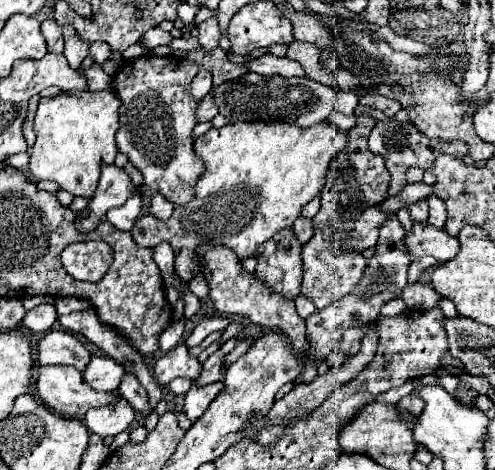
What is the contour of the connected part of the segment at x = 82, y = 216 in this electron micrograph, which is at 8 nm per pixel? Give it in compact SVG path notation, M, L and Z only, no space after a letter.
M104 164L94 196L88 200L88 206L82 212L76 212L74 228L84 234L92 232L102 222L106 212L110 208L124 204L126 198L134 190L138 190L138 188L130 182L130 178L126 176L126 172L122 168L118 168L114 164L112 166Z

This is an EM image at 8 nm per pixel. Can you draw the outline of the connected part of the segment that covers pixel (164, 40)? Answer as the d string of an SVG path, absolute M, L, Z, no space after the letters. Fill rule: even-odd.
M150 28L150 30L142 36L140 44L148 46L148 48L156 48L156 46L162 46L162 44L170 44L172 40L174 40L174 38L172 38L170 32L164 32L164 30L160 30L160 28Z

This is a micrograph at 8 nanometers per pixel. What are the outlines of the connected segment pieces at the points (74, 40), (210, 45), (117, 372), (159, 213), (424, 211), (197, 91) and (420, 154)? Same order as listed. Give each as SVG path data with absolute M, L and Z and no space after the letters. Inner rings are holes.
M64 26L64 50L62 54L66 56L68 64L74 68L74 70L80 70L80 64L82 60L86 58L86 52L88 52L88 46L86 42L82 42L78 36L76 36L76 30L72 26Z
M208 18L204 22L198 24L198 40L200 40L200 46L210 52L218 46L218 38L220 38L220 28L218 28L218 22L216 18Z
M90 358L84 370L84 382L98 392L112 392L118 388L124 374L124 366L112 358Z
M154 192L152 202L150 202L150 212L156 218L168 218L172 214L172 208L174 208L174 204L170 200L166 200L160 192Z
M418 200L418 202L410 204L408 212L410 212L412 222L426 222L426 218L428 218L428 204L426 204L426 200Z
M198 70L198 76L192 80L192 96L202 100L212 90L212 74L208 70Z
M386 118L386 120L380 120L372 132L370 132L370 140L368 140L368 146L372 152L378 152L386 158L386 166L392 174L392 182L390 182L390 190L388 190L388 196L396 196L404 186L406 186L406 178L404 178L404 172L410 168L410 166L418 166L422 170L428 170L434 162L434 148L440 146L440 152L442 154L448 154L448 142L440 142L440 140L428 140L426 136L422 136L410 122L396 122L394 118Z

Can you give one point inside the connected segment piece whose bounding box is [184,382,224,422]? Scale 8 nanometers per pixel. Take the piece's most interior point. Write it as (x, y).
(196, 401)

